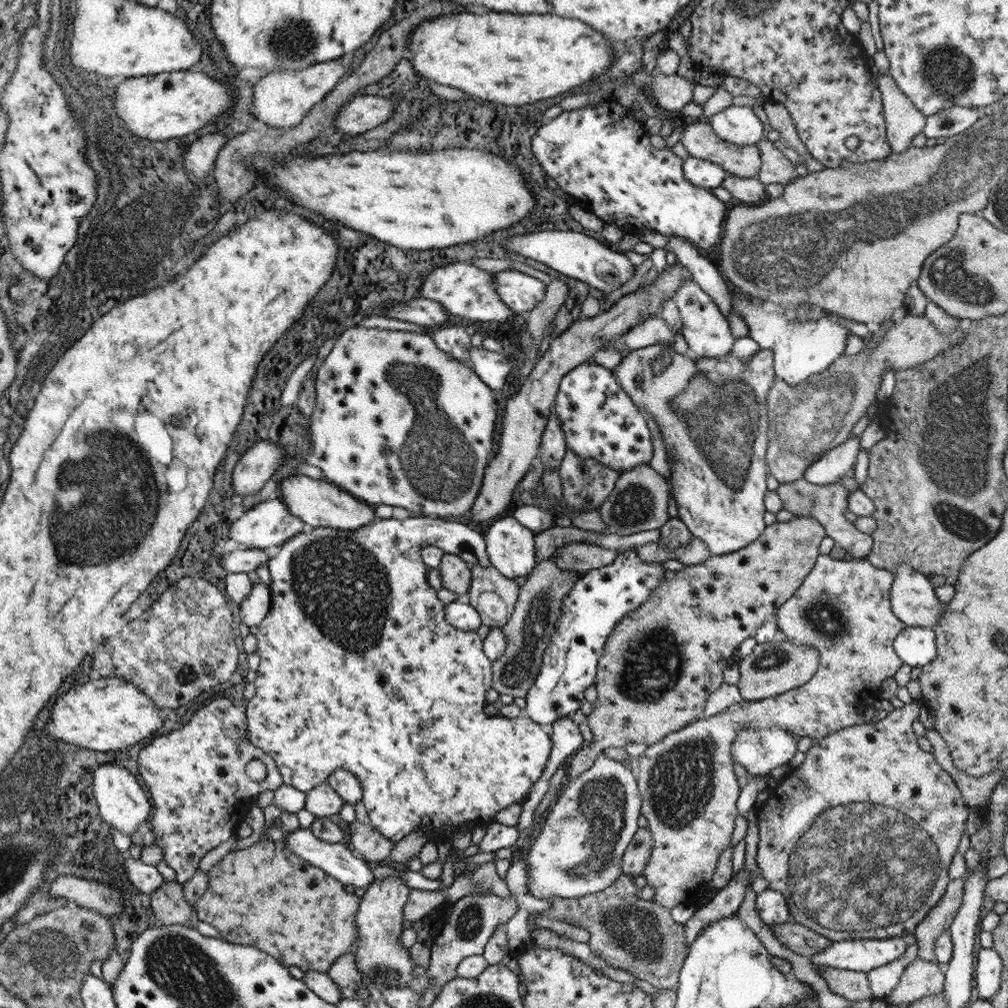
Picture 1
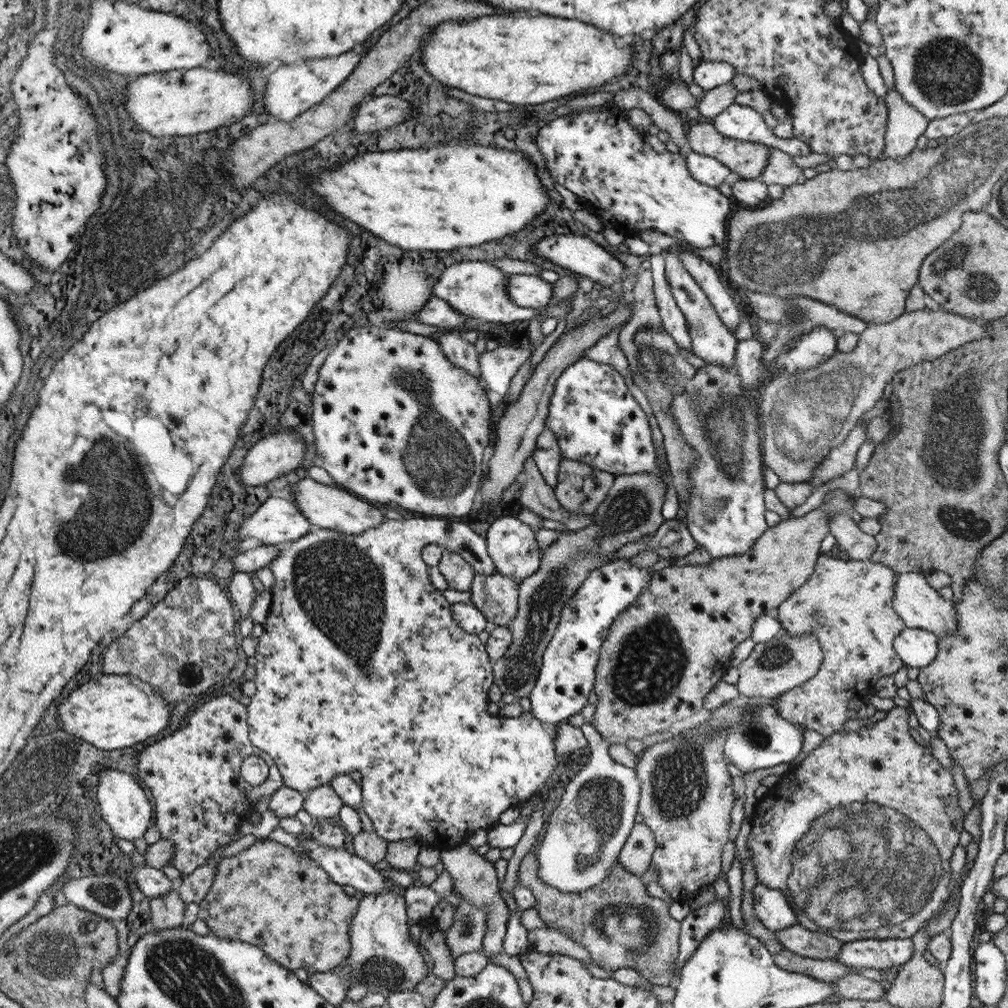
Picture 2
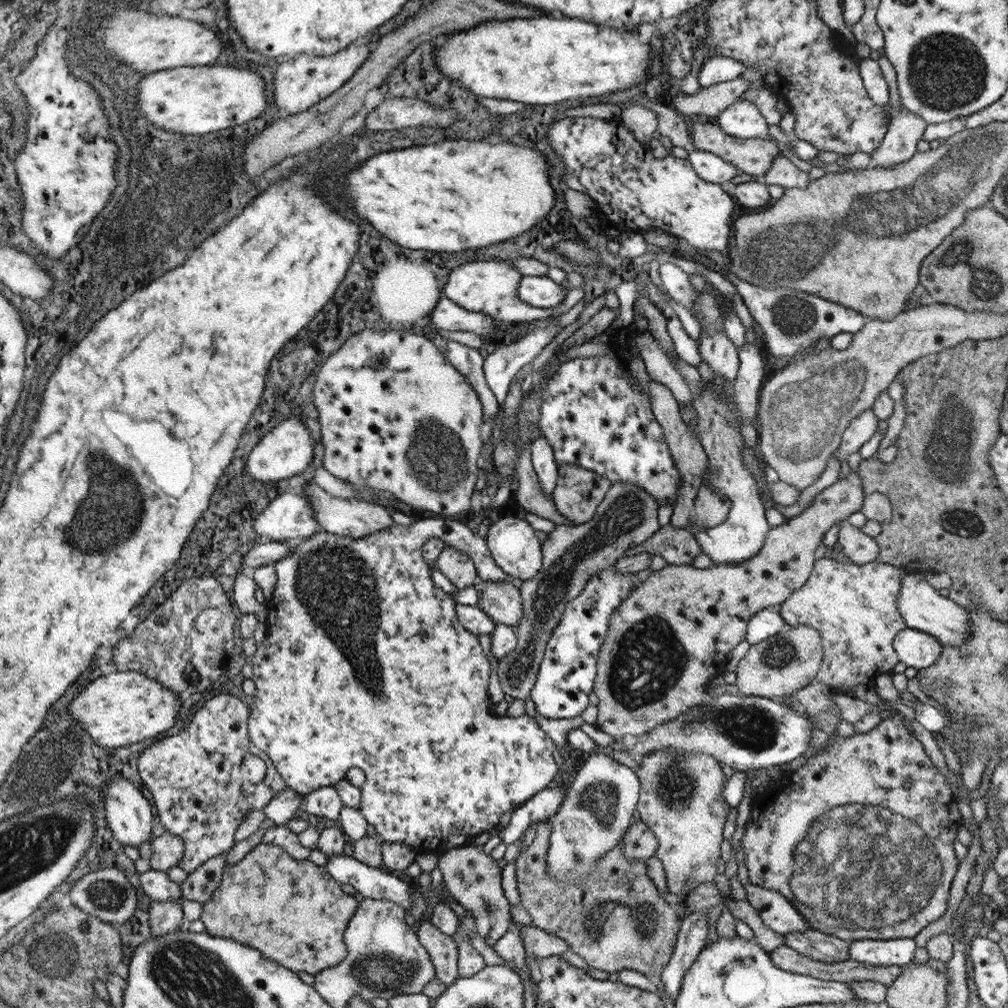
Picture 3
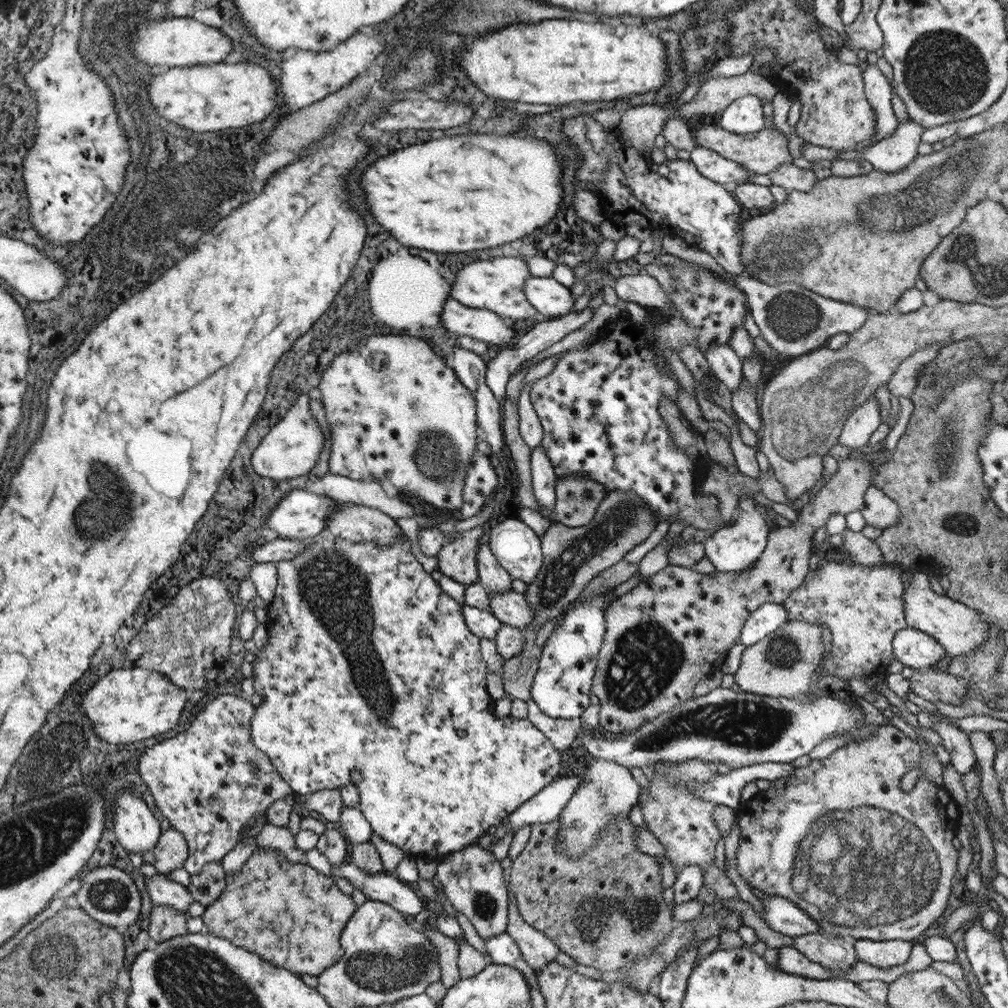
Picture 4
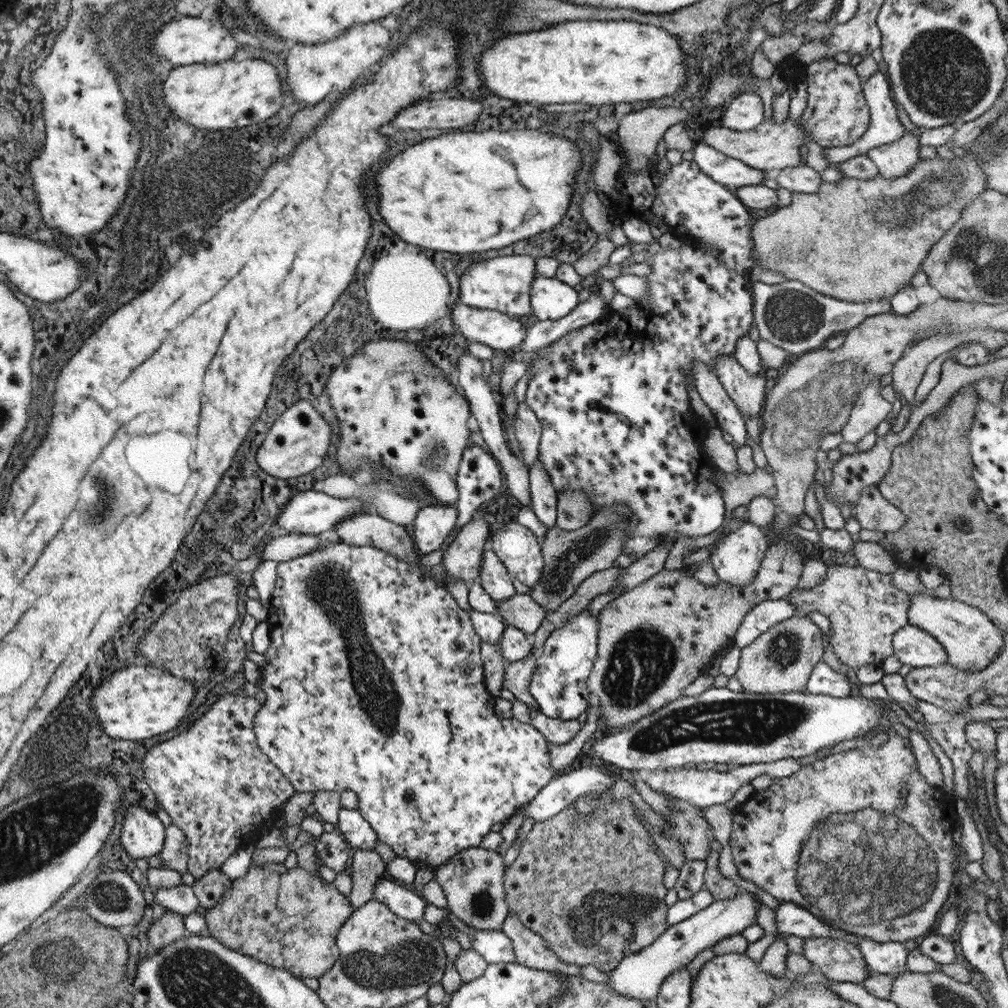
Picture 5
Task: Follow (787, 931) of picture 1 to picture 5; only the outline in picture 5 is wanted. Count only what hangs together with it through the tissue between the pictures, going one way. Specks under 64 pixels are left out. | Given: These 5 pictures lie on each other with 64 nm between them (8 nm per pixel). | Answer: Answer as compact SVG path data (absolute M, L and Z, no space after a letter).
M805 938L803 958L809 960L829 982L863 984L869 976L857 946L845 940Z

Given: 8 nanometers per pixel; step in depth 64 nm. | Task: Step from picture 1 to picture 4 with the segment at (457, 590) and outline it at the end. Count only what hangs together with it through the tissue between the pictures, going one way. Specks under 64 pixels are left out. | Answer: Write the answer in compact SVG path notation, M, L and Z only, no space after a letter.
M477 526L475 530L459 532L457 540L445 542L441 552L437 554L437 570L463 586L481 582L475 558L477 544L481 544L481 538L483 526Z

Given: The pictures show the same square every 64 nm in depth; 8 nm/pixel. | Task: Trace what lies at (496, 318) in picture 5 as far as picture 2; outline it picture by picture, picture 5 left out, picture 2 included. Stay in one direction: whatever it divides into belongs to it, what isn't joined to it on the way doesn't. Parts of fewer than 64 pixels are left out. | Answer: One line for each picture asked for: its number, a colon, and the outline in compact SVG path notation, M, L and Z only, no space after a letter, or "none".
2: M429 298L425 306L417 312L417 320L429 326L443 328L443 330L459 330L461 326L469 324L469 316L453 310L441 298Z
3: M439 298L437 304L433 306L429 318L435 328L473 332L483 342L487 342L487 340L495 342L495 330L493 330L495 320L491 316L487 316L483 312L469 312L449 298Z
4: M447 298L441 308L441 324L445 330L453 332L455 336L471 336L475 340L485 342L487 346L507 348L509 340L515 336L513 322L499 318L491 310L477 310L459 304L453 298Z

